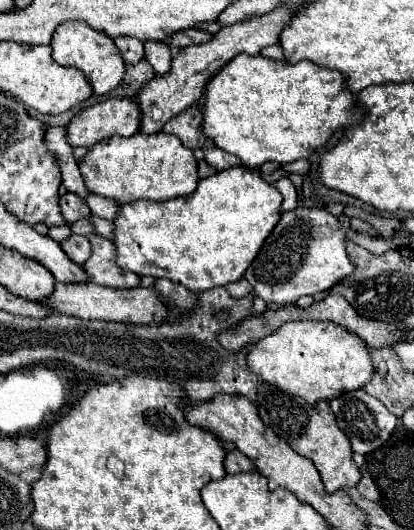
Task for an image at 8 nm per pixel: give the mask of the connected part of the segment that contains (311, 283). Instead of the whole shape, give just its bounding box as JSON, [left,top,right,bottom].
[245,206,353,306]

